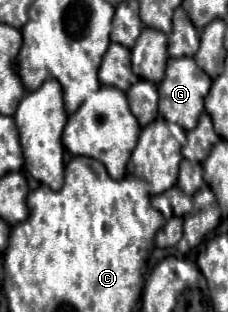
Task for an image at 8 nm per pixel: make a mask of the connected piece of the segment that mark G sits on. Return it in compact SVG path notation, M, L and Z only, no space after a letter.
M183 56L181 60L169 60L165 80L159 84L159 114L183 130L193 130L203 112L203 100L211 90L211 78L195 64L193 58Z

